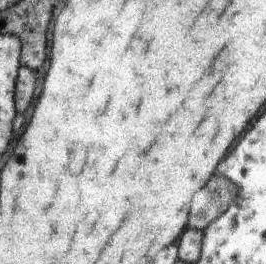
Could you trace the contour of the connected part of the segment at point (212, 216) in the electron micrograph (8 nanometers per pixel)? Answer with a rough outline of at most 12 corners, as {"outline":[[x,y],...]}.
{"outline":[[213,176],[189,204],[189,229],[205,229],[238,188]]}

